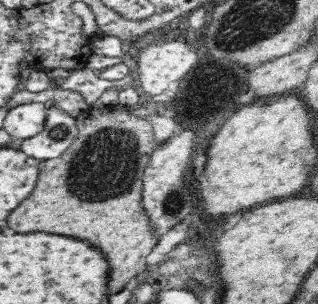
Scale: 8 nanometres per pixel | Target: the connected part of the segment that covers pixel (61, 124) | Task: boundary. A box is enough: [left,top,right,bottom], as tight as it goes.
[21,104,79,161]

